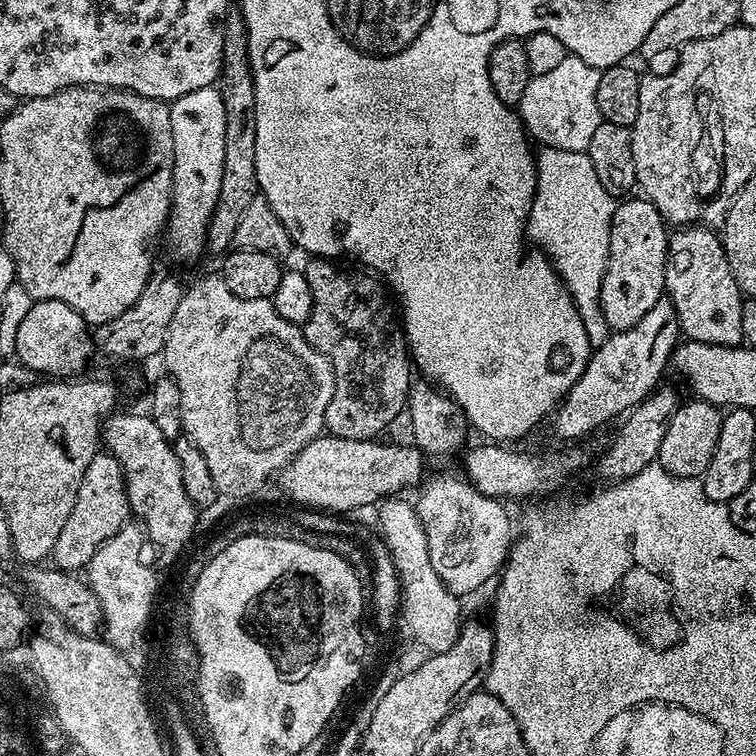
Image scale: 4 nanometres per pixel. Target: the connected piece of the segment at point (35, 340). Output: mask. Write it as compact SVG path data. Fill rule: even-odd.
M37 300L35 303L33 303L32 309L24 314L24 317L22 318L22 326L18 326L18 342L16 343L15 359L19 361L23 367L31 368L33 373L40 374L40 372L45 372L45 374L48 376L68 376L64 378L75 377L77 374L80 374L75 374L75 372L80 372L84 367L87 366L88 359L91 358L92 352L94 353L94 340L90 335L89 325L84 323L83 318L80 317L73 308L66 306L66 302L58 302L57 300Z

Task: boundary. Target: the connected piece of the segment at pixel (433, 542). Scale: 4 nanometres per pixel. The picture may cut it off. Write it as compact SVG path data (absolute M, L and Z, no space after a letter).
M457 472L429 475L419 489L420 497L414 500L414 507L426 530L430 566L434 566L438 578L442 578L455 596L467 598L507 565L514 531L505 505L497 497L482 494L468 481L467 475Z

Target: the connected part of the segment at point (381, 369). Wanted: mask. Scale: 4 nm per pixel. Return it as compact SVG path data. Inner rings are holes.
M312 258L307 262L309 264L303 265L302 271L306 282L310 282L312 309L310 318L302 325L304 337L306 342L310 342L310 346L314 346L314 350L318 350L318 354L328 359L336 379L330 406L326 406L324 427L327 435L375 440L381 435L379 432L386 431L399 416L401 419L402 413L407 409L414 383L414 365L410 359L401 321L397 313L396 316L392 313L392 304L388 301L389 293L375 275L364 270L343 272L339 263L327 258Z

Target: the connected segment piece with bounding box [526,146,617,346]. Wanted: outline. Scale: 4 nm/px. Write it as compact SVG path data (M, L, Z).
M541 147L536 157L536 193L530 206L526 236L543 252L568 292L576 302L576 309L586 326L588 341L597 346L610 335L606 318L600 309L602 278L610 254L610 222L614 218L617 201L598 182L594 162L587 151L560 150Z

